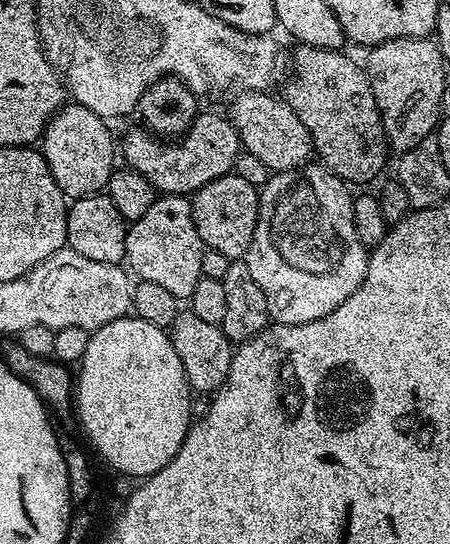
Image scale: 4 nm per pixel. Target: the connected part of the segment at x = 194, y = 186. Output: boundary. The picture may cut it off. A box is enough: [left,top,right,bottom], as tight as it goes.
[121,114,241,195]

